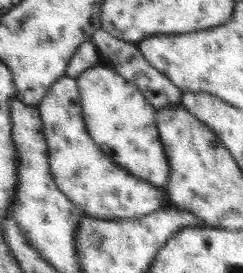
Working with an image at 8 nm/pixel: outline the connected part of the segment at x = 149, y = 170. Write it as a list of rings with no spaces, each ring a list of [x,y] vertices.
[[[97,65],[76,78],[86,130],[92,140],[120,168],[162,187],[170,178],[170,165],[164,153],[158,127],[157,110],[148,103],[134,83],[110,68]]]

